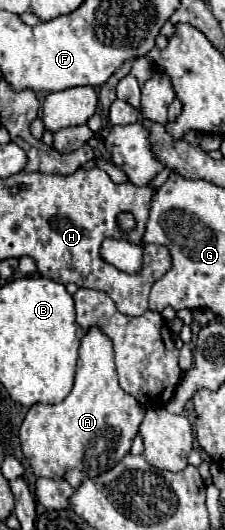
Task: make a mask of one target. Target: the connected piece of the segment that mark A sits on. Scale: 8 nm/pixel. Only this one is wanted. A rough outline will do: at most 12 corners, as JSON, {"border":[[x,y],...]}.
{"border":[[81,340],[75,386],[19,430],[37,478],[95,478],[129,454],[143,414],[113,344]]}

